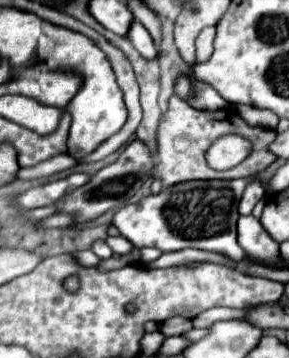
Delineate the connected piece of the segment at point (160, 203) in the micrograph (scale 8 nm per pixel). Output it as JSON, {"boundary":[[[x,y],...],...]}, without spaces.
{"boundary":[[[250,179],[234,181],[186,181],[162,189],[154,197],[144,197],[136,205],[128,205],[116,211],[112,223],[120,235],[134,247],[158,247],[160,251],[180,251],[186,247],[216,251],[234,261],[246,259],[244,251],[236,243],[238,201]]]}

